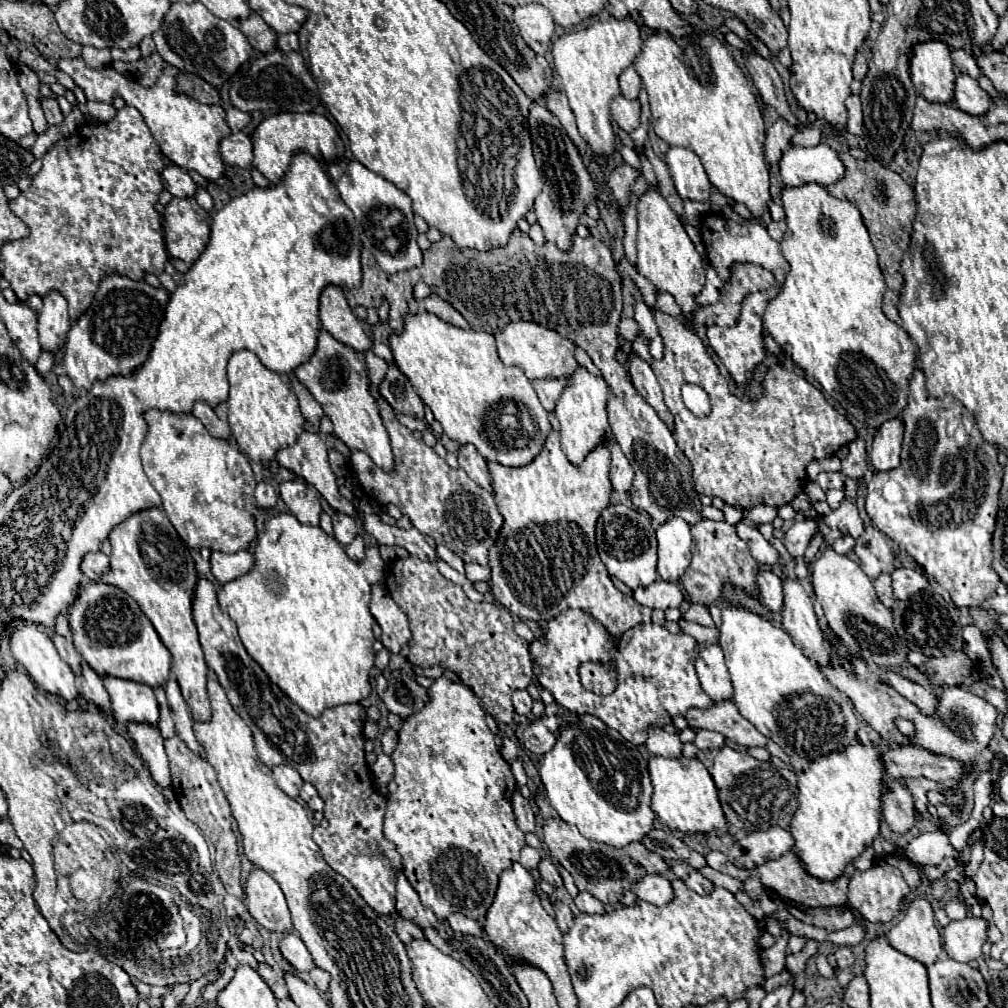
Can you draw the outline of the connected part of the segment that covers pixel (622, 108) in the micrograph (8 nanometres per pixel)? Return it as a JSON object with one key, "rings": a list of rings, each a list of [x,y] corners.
{"rings":[[[617,95],[615,99],[611,99],[611,117],[623,131],[631,133],[633,129],[639,127],[641,117],[639,99],[625,99],[623,95]]]}

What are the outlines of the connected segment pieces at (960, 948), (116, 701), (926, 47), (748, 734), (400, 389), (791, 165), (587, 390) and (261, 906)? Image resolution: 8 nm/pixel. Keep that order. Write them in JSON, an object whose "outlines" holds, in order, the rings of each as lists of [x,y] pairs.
{"outlines":[[[[965,917],[961,921],[951,921],[943,927],[943,949],[945,953],[961,963],[981,957],[981,947],[987,941],[989,923],[981,917]]],[[[103,675],[103,685],[113,703],[113,717],[117,723],[137,721],[155,725],[159,719],[159,705],[149,685],[119,679],[115,675]]],[[[943,41],[915,43],[915,47],[911,47],[909,75],[917,93],[923,95],[927,101],[951,101],[955,75],[949,47]]],[[[731,699],[715,701],[709,709],[691,709],[685,719],[691,729],[717,731],[741,747],[765,747],[773,757],[789,763],[789,755],[781,747],[775,747],[775,743],[759,733],[745,717],[741,717]]],[[[395,365],[389,367],[385,379],[379,385],[379,393],[385,397],[385,401],[393,407],[395,413],[423,419],[423,401],[413,391],[409,379]]],[[[829,145],[817,147],[789,147],[779,163],[781,181],[785,187],[799,187],[805,183],[819,183],[823,187],[843,177],[845,167]]],[[[579,365],[575,369],[575,373],[569,377],[569,383],[557,401],[555,413],[561,423],[561,445],[563,445],[563,451],[571,463],[575,463],[575,465],[581,463],[585,459],[585,455],[601,443],[605,431],[609,429],[607,409],[605,409],[607,397],[609,395],[607,395],[605,379],[591,375],[585,367]]],[[[255,867],[245,883],[245,905],[253,919],[267,931],[291,931],[291,915],[277,881]]]]}

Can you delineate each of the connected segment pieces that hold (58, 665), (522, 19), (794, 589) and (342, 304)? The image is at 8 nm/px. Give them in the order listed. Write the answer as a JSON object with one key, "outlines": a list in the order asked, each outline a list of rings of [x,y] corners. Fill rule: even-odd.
{"outlines":[[[[19,621],[9,635],[9,645],[11,645],[13,657],[27,669],[27,673],[31,675],[31,679],[37,683],[39,689],[43,689],[47,693],[55,693],[55,695],[63,697],[65,701],[71,701],[73,697],[79,695],[75,673],[71,671],[71,667],[67,667],[67,663],[63,659],[59,659],[59,653],[55,649],[51,637],[45,631],[41,631],[35,623]]],[[[531,3],[525,7],[515,7],[515,23],[519,27],[519,35],[523,37],[523,41],[539,55],[543,55],[549,45],[551,45],[551,37],[555,31],[555,23],[551,13],[539,5],[539,3]]],[[[783,579],[783,611],[781,625],[791,635],[793,643],[805,651],[815,663],[829,663],[829,653],[823,643],[823,631],[817,625],[813,603],[797,579]]],[[[329,285],[323,289],[321,305],[319,305],[319,319],[321,319],[321,325],[337,341],[353,347],[355,351],[371,349],[371,339],[365,335],[361,323],[353,315],[353,311],[347,305],[347,299],[339,287]]]]}

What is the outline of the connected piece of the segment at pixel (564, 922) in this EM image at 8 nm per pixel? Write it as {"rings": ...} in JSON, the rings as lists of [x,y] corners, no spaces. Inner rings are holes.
{"rings":[[[553,903],[553,911],[555,911],[555,921],[559,925],[561,933],[567,933],[573,927],[573,913],[565,903]]]}

